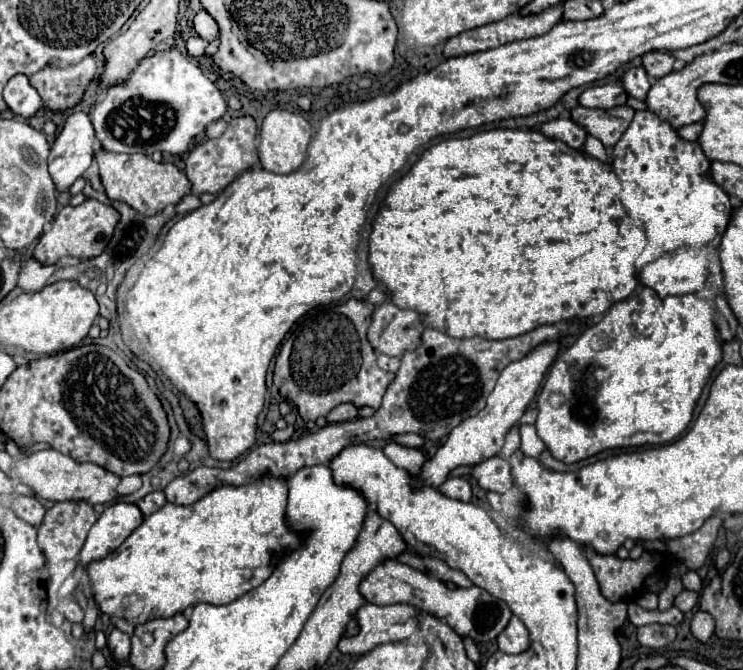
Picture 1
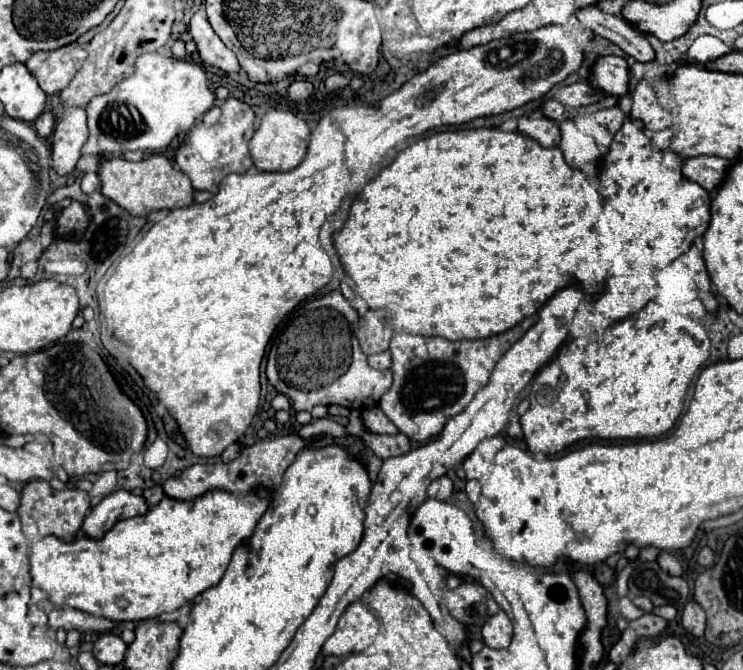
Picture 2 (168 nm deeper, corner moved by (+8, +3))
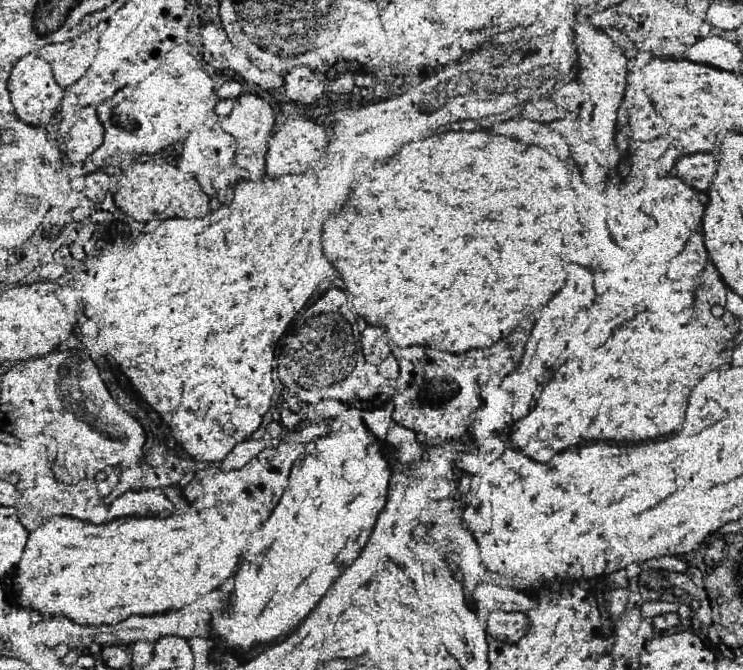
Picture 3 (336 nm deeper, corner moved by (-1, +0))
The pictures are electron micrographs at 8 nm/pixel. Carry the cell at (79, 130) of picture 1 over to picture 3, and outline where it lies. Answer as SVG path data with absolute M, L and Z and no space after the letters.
M86 106L80 112L78 122L64 136L64 146L66 146L68 158L76 164L84 162L102 144L102 138L104 138L104 128L102 128L100 120L96 118L94 108Z

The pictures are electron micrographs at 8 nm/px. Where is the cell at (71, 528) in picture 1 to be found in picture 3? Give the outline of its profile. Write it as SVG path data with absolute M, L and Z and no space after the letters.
M46 460L46 472L24 470L20 484L18 484L18 492L20 492L18 512L20 512L22 524L30 532L38 530L42 524L46 524L46 520L54 520L54 516L74 516L78 520L88 520L86 504L96 506L100 502L98 492L96 492L98 490L96 480L82 480L78 484L66 486L60 480L56 480L56 476L50 472L50 464L52 464L52 460Z

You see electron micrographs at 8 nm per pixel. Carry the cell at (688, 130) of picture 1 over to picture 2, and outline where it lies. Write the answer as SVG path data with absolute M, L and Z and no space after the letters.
M663 129L663 131L653 133L651 143L653 143L653 147L655 147L655 149L667 149L667 147L671 145L673 137L675 137L675 133L673 133L671 129Z

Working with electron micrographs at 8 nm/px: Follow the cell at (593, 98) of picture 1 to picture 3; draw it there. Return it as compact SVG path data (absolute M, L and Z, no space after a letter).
M568 82L556 88L554 102L568 112L578 112L586 102L586 92L578 82Z

